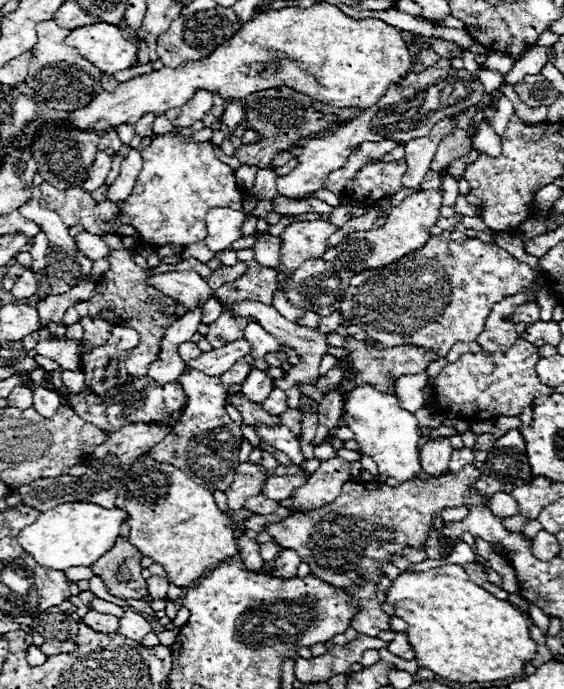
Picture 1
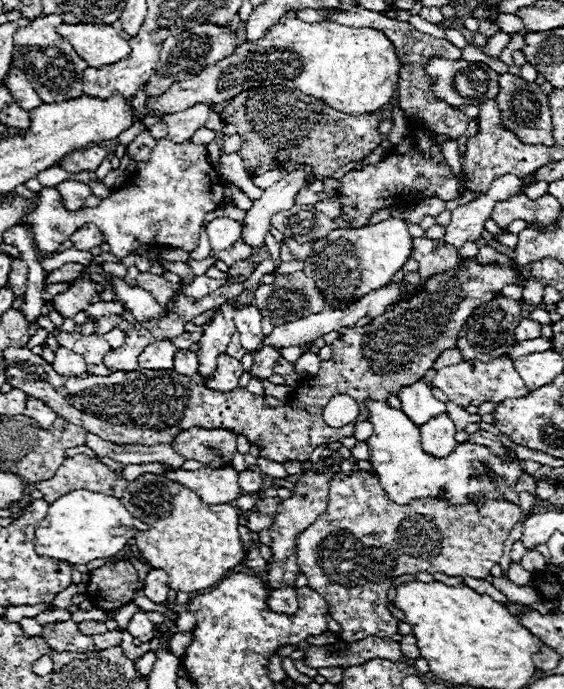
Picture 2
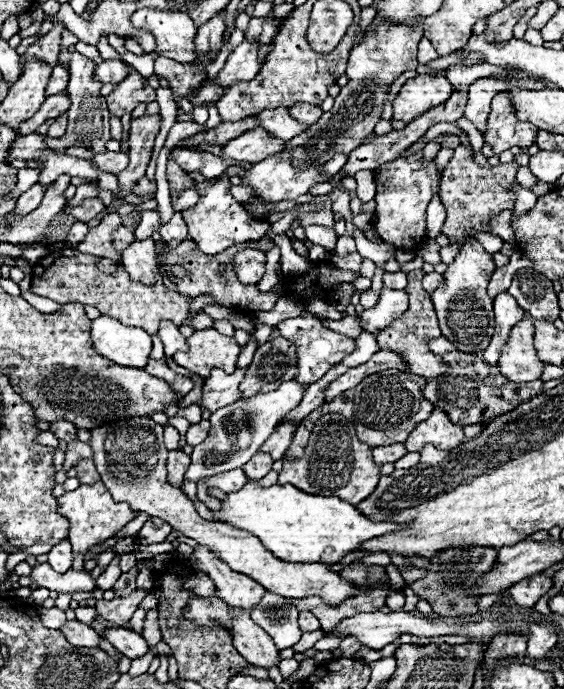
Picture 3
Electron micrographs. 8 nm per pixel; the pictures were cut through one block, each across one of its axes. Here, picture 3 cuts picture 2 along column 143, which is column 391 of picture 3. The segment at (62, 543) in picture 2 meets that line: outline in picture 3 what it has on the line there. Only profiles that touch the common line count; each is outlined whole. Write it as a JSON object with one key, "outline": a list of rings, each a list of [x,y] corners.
{"outline":[[[246,482],[238,492],[230,492],[226,500],[222,500],[222,508],[212,514],[234,528],[246,530],[260,538],[262,546],[276,558],[296,564],[338,564],[346,554],[354,552],[366,540],[408,528],[408,524],[372,522],[346,500],[336,496],[308,494],[290,484],[260,488],[254,482]]]}

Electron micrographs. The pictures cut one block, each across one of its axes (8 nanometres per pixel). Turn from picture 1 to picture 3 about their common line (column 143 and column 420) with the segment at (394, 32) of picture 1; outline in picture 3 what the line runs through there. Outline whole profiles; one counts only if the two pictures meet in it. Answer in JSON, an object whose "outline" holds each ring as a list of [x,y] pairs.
{"outline":[[[424,74],[408,80],[394,100],[394,120],[408,124],[430,108],[444,104],[450,98],[448,88],[452,84],[444,76]]]}

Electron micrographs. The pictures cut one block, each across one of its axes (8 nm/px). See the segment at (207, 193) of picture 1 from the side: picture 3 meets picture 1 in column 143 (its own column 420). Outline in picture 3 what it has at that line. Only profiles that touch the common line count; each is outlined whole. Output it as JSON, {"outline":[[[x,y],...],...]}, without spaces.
{"outline":[[[416,152],[416,154],[402,154],[400,158],[396,158],[394,162],[388,162],[388,164],[382,164],[380,168],[374,170],[374,176],[376,176],[376,232],[380,234],[380,238],[384,240],[384,244],[392,244],[396,248],[418,248],[424,240],[426,240],[426,206],[428,202],[432,200],[434,192],[440,188],[440,174],[434,166],[434,162],[430,162],[428,166],[422,166],[420,164],[420,158],[422,158],[422,152]]]}

